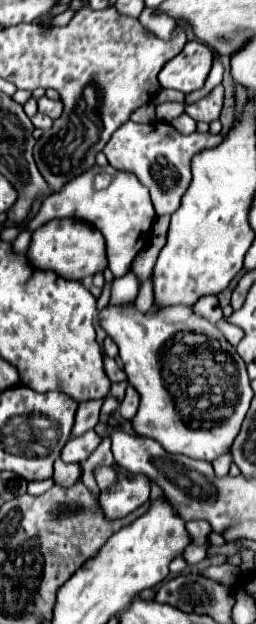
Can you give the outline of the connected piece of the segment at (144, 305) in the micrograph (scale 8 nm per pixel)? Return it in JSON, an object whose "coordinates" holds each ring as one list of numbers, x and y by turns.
{"coordinates":[[147,279,145,285,141,287,137,299,135,299,135,307,137,307,137,311,147,313,151,305,153,305,153,299,151,299,151,279]]}

